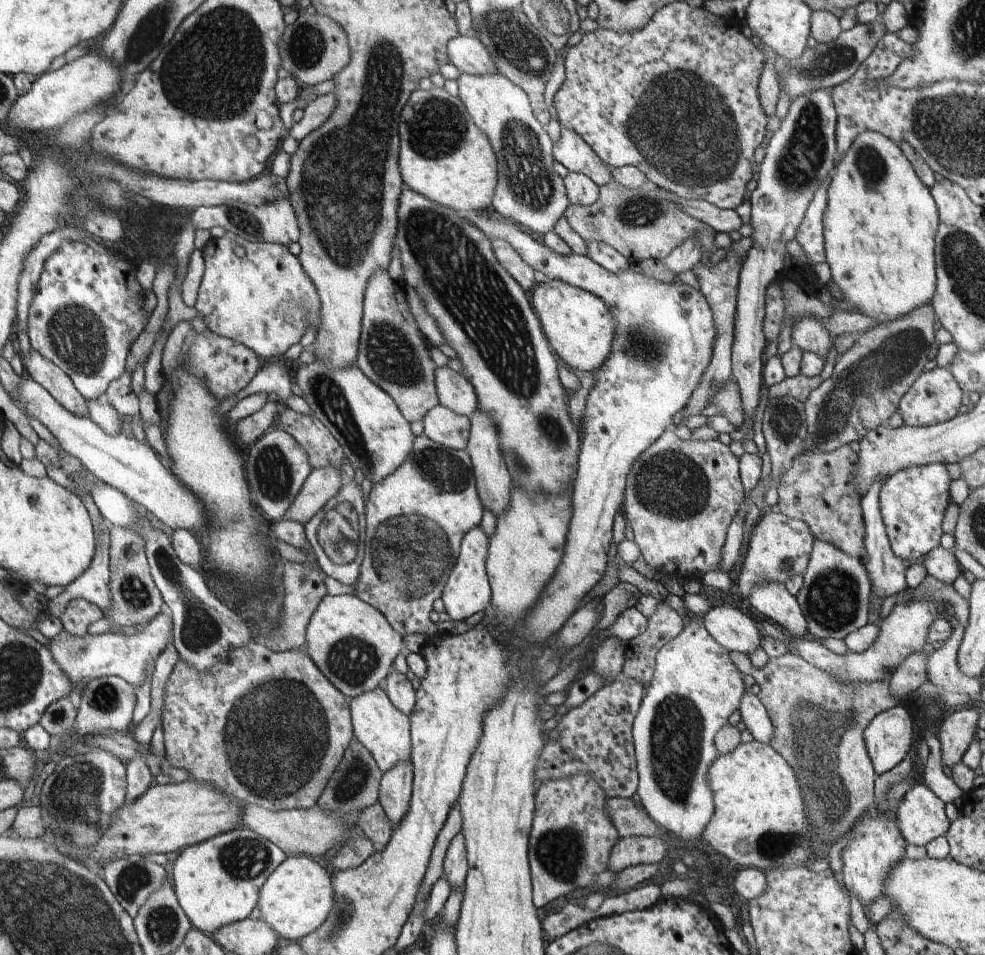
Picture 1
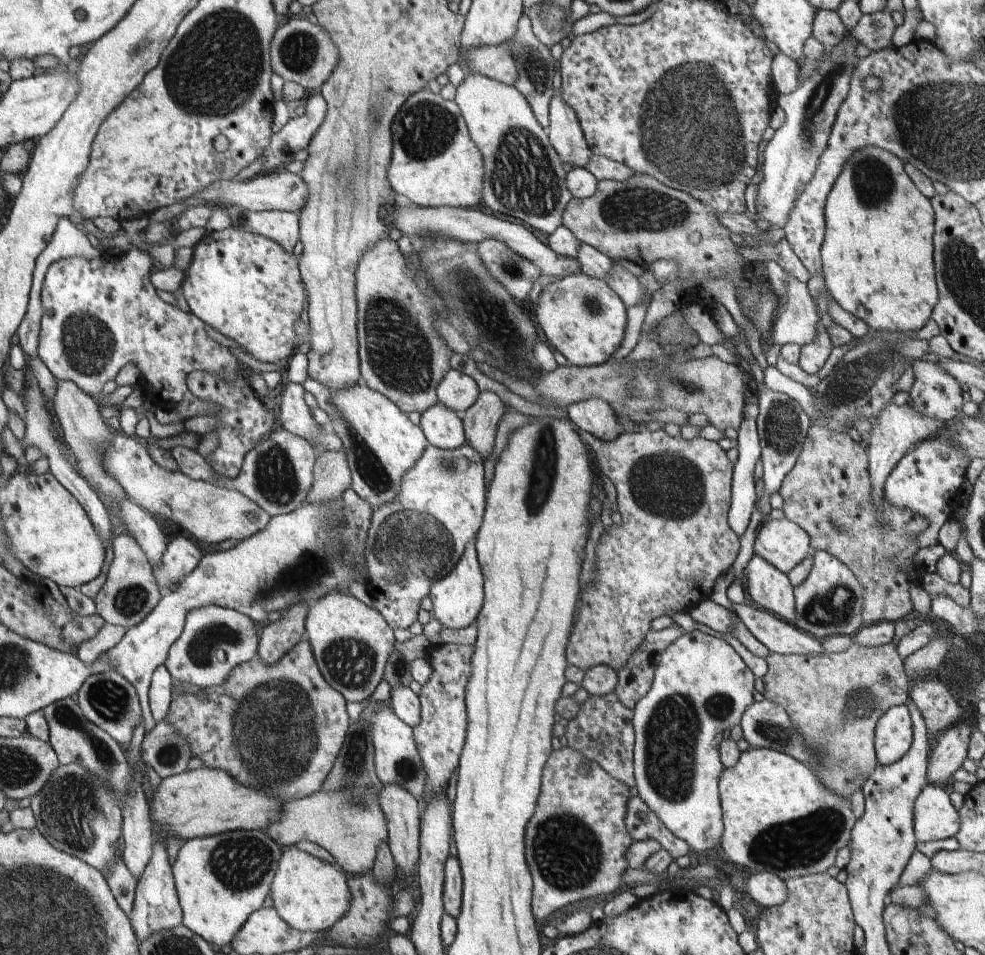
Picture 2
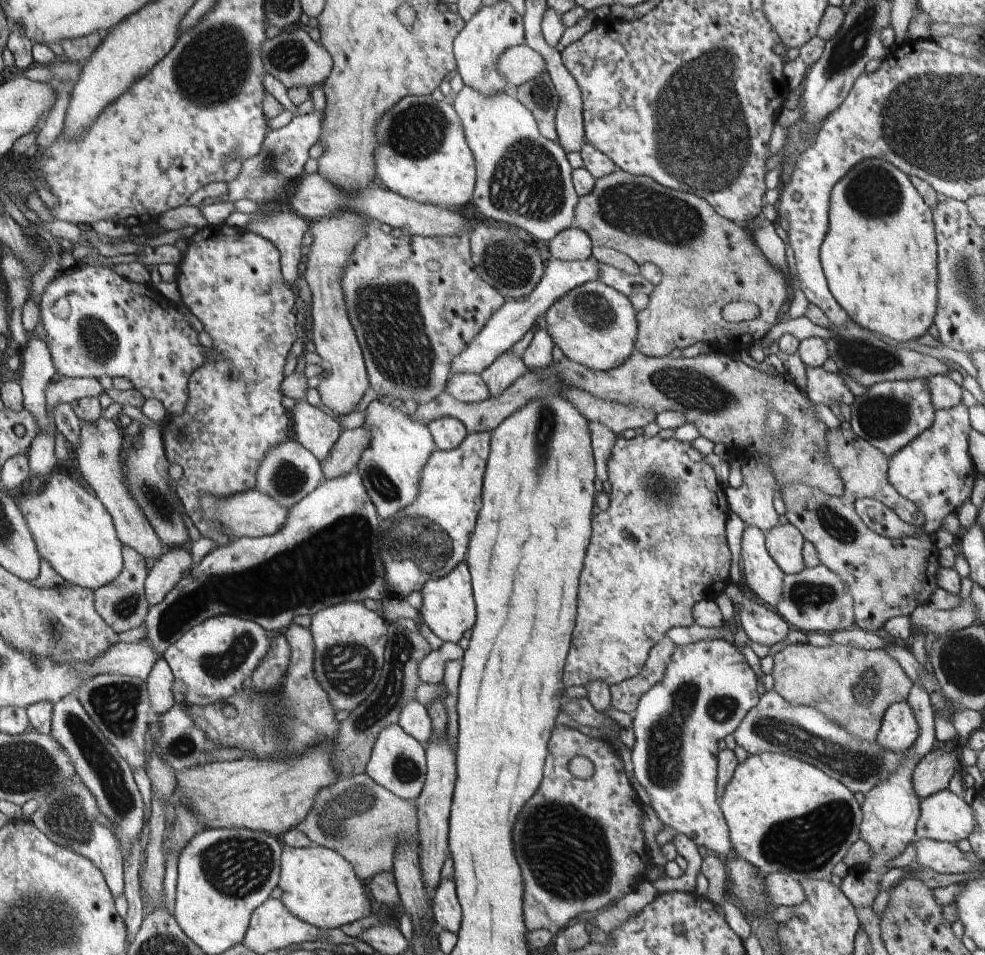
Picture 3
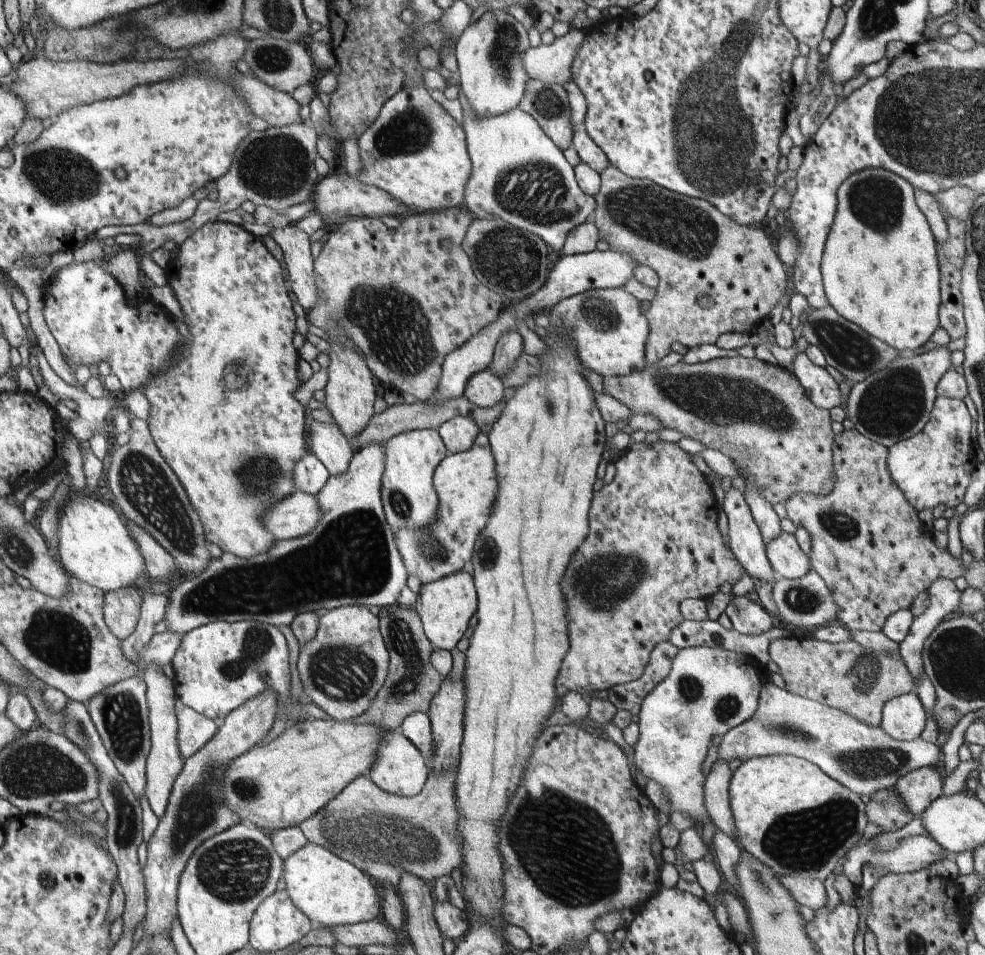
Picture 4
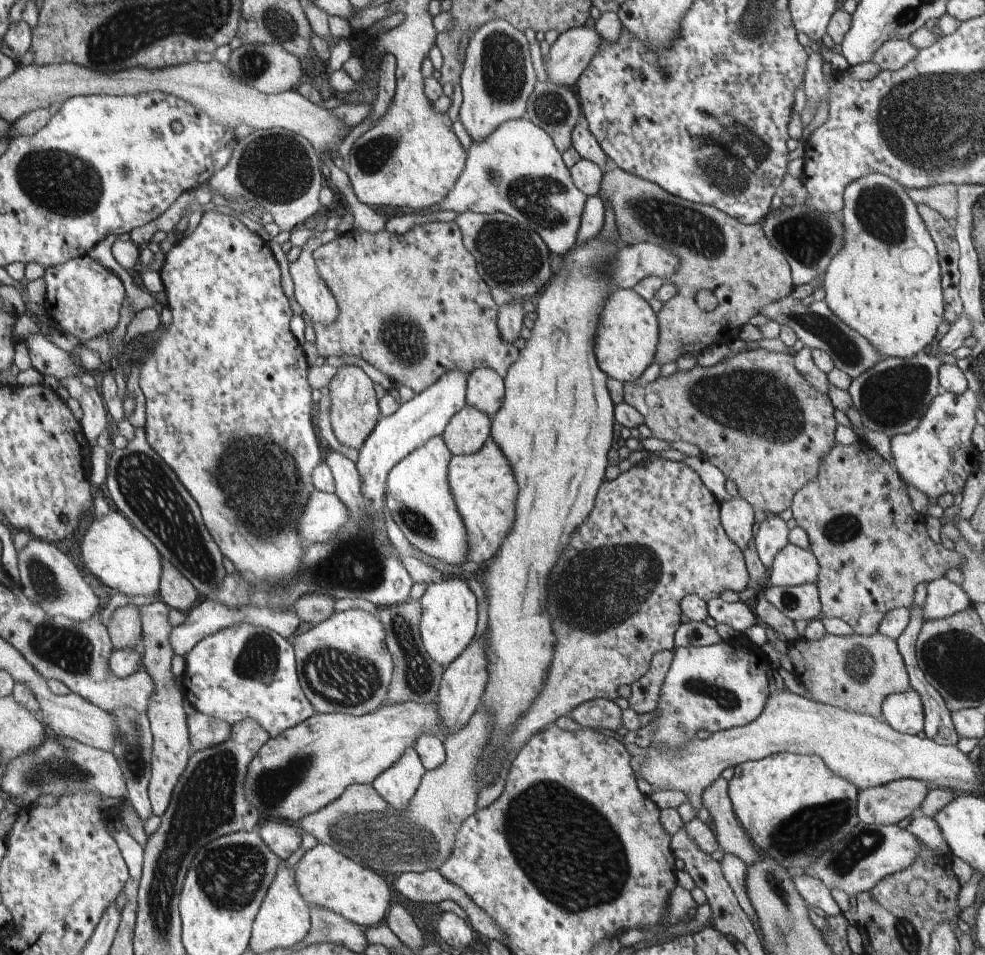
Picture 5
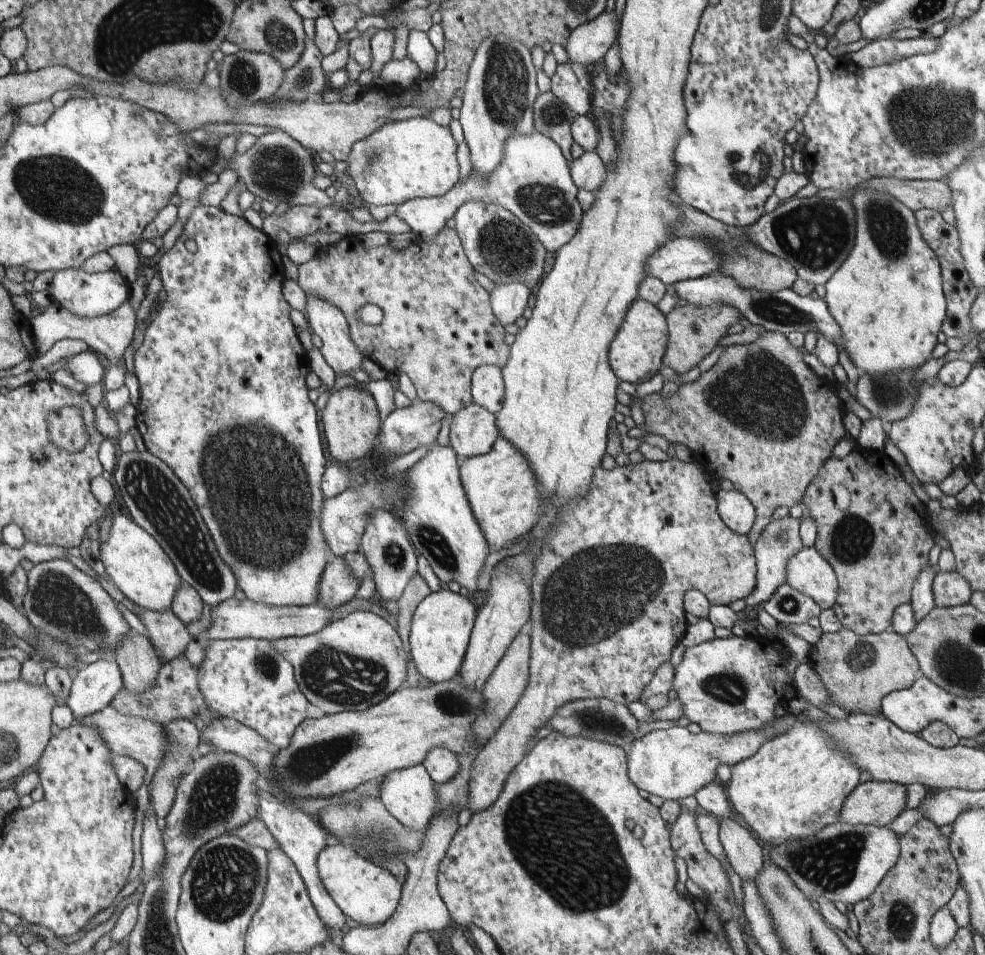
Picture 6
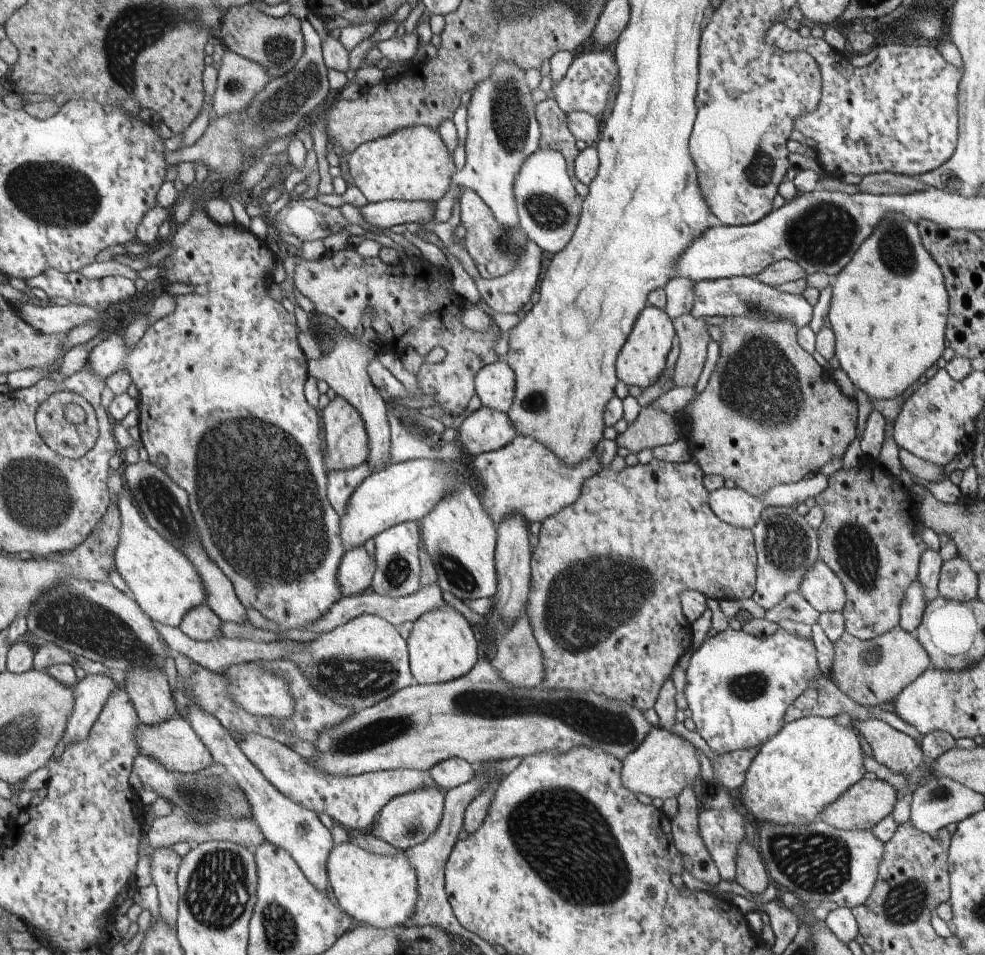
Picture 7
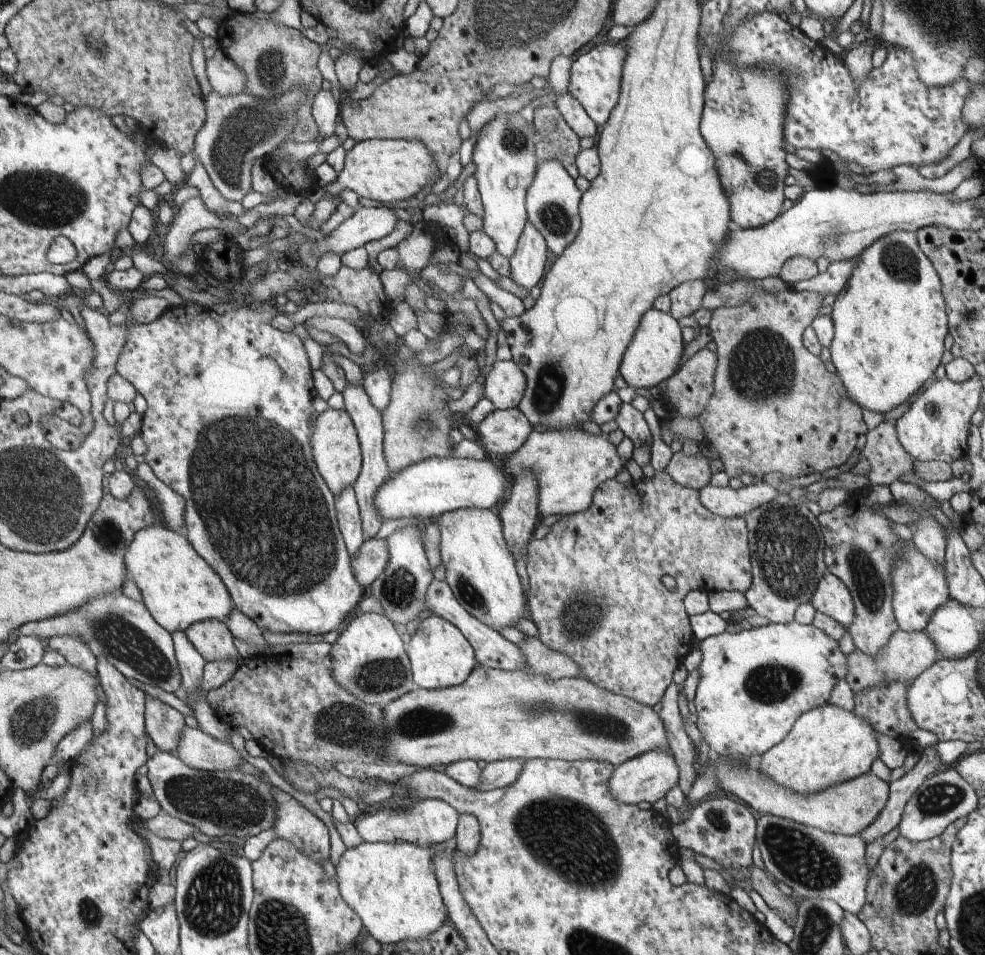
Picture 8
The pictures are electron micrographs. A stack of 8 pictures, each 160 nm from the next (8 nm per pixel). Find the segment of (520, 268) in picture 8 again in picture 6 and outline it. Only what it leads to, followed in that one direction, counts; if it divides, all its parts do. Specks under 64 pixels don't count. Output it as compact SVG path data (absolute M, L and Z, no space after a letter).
M522 283L496 285L491 292L494 313L504 326L514 324L527 306L532 288Z

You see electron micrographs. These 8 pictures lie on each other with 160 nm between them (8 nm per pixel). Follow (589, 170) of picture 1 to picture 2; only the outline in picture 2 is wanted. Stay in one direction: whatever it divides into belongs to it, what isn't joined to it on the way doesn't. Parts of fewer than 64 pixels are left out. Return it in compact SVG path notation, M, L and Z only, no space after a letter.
M559 90L549 105L549 142L559 152L560 158L573 167L588 164L592 152L588 148L576 112L562 100Z

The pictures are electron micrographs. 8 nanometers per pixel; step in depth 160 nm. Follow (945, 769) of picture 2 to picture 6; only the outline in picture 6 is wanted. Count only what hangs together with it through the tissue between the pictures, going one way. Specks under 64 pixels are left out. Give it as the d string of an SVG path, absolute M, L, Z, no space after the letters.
M858 783L845 800L840 821L886 827L906 808L906 797L906 785L902 783Z

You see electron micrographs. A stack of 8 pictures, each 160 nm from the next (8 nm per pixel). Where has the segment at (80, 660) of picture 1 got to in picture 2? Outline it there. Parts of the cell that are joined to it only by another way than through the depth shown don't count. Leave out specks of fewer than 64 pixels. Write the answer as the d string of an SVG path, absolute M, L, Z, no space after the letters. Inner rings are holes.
M349 487L343 496L328 500L328 502L303 503L296 510L272 517L264 530L252 537L243 539L230 550L216 550L200 558L198 567L185 577L174 589L167 591L163 601L156 606L155 611L139 625L127 630L124 637L114 648L105 652L114 662L115 672L122 674L132 686L136 688L140 705L141 717L144 719L146 733L157 725L150 711L150 687L155 671L170 657L171 647L182 636L187 616L194 609L202 606L220 606L238 610L248 614L253 622L265 624L268 613L278 610L288 610L306 602L311 606L314 602L324 598L327 594L339 592L338 586L356 581L355 572L362 571L362 577L367 578L366 558L368 530L372 520L373 508ZM338 515L345 516L345 527L340 527L336 521Z

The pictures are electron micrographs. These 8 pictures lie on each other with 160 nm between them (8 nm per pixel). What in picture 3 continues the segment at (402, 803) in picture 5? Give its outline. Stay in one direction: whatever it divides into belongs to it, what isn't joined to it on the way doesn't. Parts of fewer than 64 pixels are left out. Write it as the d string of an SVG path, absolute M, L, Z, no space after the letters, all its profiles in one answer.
M398 723L389 724L377 736L371 750L371 757L367 764L368 775L386 790L397 794L401 799L416 800L423 792L427 780L426 747Z

